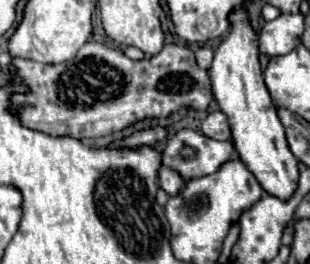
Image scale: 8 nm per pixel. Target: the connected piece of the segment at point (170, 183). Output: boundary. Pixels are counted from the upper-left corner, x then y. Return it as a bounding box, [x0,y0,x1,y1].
[158,166,184,196]

